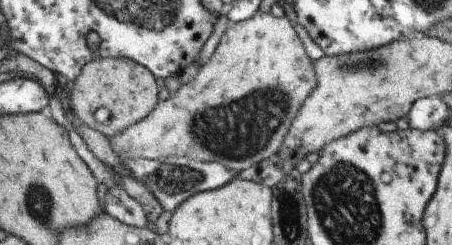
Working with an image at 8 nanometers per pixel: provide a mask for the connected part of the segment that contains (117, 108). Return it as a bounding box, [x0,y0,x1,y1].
[68,57,160,136]

